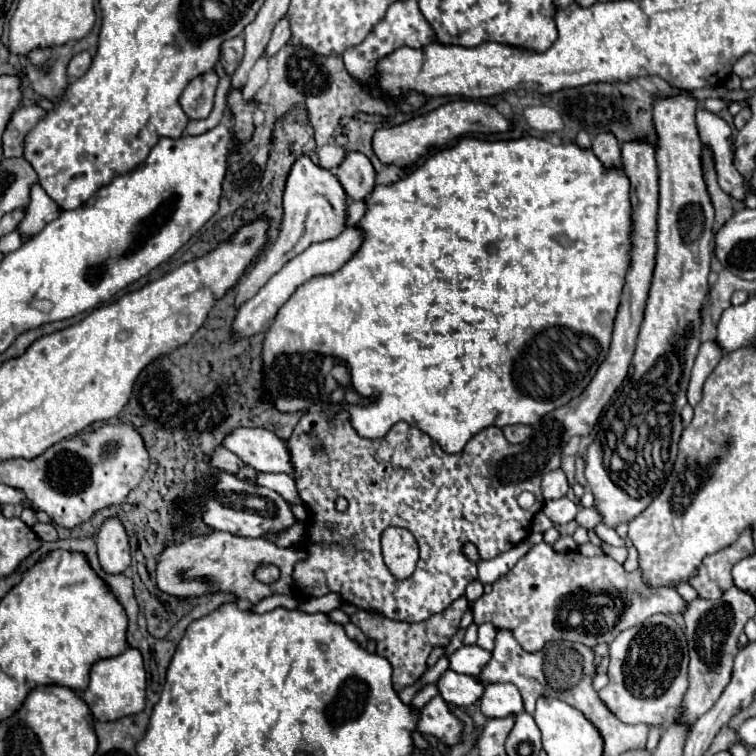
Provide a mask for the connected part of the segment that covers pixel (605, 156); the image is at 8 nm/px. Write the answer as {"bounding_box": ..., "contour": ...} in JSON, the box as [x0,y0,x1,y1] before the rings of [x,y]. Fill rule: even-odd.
{"bounding_box":[592,133,622,167],"contour":[[[598,133],[592,139],[592,151],[606,167],[618,167],[622,163],[620,143],[616,141],[614,133]]]}

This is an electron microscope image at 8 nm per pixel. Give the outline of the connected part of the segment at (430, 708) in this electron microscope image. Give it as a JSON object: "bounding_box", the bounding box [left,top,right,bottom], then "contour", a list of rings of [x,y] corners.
{"bounding_box":[418,695,464,747],"contour":[[[436,695],[432,701],[428,701],[420,711],[418,731],[424,735],[436,737],[440,743],[454,747],[462,739],[464,723],[448,709],[446,701]]]}

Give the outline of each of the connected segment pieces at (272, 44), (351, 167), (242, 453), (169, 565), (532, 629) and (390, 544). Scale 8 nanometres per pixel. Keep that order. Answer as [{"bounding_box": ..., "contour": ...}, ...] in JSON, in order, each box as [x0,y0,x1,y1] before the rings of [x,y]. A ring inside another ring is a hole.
[{"bounding_box":[264,19,290,57],"contour":[[[282,19],[282,21],[278,21],[278,25],[274,27],[272,37],[270,37],[268,45],[266,45],[266,51],[264,51],[266,57],[276,55],[276,53],[288,43],[288,39],[290,39],[290,25],[288,25],[286,19]]]},{"bounding_box":[338,153,376,201],"contour":[[[348,153],[338,167],[338,181],[354,201],[362,201],[372,193],[374,177],[376,171],[370,159],[362,153]]]},{"bounding_box":[226,429,296,477],"contour":[[[236,429],[226,437],[226,449],[236,453],[246,465],[264,473],[288,473],[296,477],[286,441],[268,429]]]},{"bounding_box":[156,531,300,603],"contour":[[[212,531],[204,537],[184,537],[182,543],[170,543],[162,551],[162,561],[158,561],[156,581],[158,589],[176,597],[202,597],[214,591],[230,591],[242,599],[254,603],[276,593],[292,593],[292,571],[300,561],[294,547],[278,547],[268,539],[242,539],[232,533]],[[260,565],[276,565],[280,569],[280,579],[266,585],[254,577]]]},{"bounding_box":[472,543,686,651],"contour":[[[548,543],[532,547],[518,563],[492,583],[492,593],[472,603],[474,621],[510,629],[526,651],[538,651],[550,639],[582,641],[588,647],[612,643],[622,631],[656,613],[682,613],[686,601],[672,587],[650,587],[642,571],[624,571],[610,555],[584,557],[578,551],[556,553]]]},{"bounding_box":[382,527,418,579],"contour":[[[388,527],[382,533],[382,553],[386,567],[396,579],[404,579],[416,569],[418,543],[408,529]]]}]

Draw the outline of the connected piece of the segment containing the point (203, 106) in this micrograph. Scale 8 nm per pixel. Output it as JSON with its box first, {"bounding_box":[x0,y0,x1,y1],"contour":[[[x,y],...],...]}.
{"bounding_box":[180,71,218,119],"contour":[[[208,71],[204,75],[194,77],[180,97],[180,105],[188,119],[204,119],[212,111],[214,91],[218,85],[218,75]]]}

